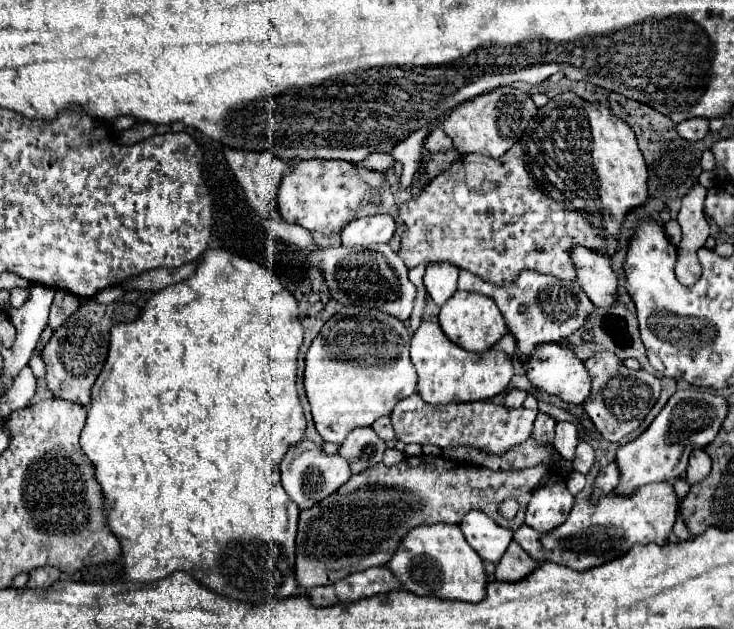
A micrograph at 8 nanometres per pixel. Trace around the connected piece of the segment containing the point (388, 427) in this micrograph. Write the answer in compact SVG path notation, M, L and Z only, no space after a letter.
M382 416L382 418L378 418L374 424L372 424L372 428L376 430L376 434L382 438L382 440L396 440L396 434L394 434L394 428L392 428L392 422L390 422L390 418L388 416Z

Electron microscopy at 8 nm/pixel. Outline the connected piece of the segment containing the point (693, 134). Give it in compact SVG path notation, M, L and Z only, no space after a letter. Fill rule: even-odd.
M688 118L676 126L678 134L686 140L700 140L708 134L708 118Z

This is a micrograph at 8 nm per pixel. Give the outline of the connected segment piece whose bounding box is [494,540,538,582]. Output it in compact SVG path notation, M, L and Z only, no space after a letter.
M514 540L510 542L504 558L496 564L496 580L504 580L504 582L516 582L522 580L524 576L528 576L534 568L538 566L536 560L532 560Z

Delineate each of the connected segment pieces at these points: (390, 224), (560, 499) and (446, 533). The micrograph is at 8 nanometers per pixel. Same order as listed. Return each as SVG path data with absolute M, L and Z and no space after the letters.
M374 214L356 218L342 232L342 246L368 246L384 242L388 244L396 234L396 222L390 214Z
M566 482L538 486L526 508L526 524L538 532L548 532L568 518L572 504L574 496L568 492Z
M422 524L412 528L402 538L396 554L388 562L388 568L400 580L402 588L446 600L480 602L486 594L486 570L482 558L464 540L458 524Z

